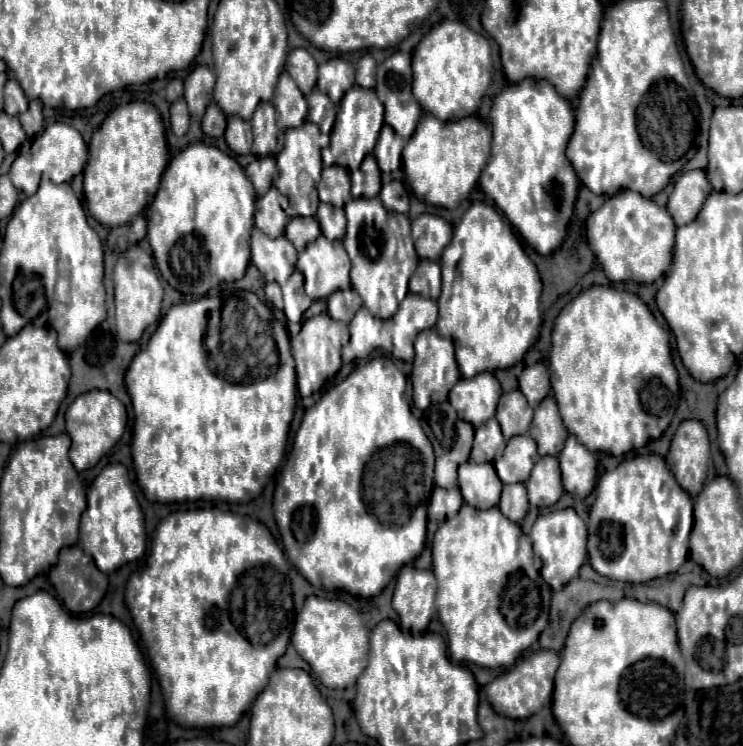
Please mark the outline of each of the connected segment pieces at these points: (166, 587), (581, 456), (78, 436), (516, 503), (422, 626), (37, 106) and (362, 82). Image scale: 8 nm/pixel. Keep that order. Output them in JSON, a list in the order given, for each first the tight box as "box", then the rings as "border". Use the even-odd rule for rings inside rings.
[{"box":[126,508,294,728],"border":[[[198,508],[198,510],[188,510],[188,512],[171,513],[168,518],[164,518],[160,522],[160,526],[156,528],[156,534],[154,534],[154,538],[150,542],[150,556],[147,557],[146,566],[142,571],[131,575],[130,580],[128,580],[128,586],[126,586],[126,606],[128,606],[128,610],[130,610],[132,618],[134,618],[136,628],[140,630],[140,636],[142,636],[142,642],[144,642],[144,650],[146,650],[146,654],[150,658],[150,664],[152,664],[158,680],[160,680],[168,714],[180,726],[188,726],[188,728],[196,728],[196,726],[198,728],[234,726],[240,720],[240,716],[250,708],[250,704],[256,698],[256,694],[260,694],[260,690],[264,690],[264,686],[269,682],[270,673],[276,667],[278,657],[286,652],[289,638],[292,634],[292,626],[294,626],[292,590],[290,590],[290,580],[286,584],[286,574],[288,574],[288,562],[284,560],[282,548],[278,550],[272,534],[258,520],[252,520],[248,516],[238,516],[238,514],[230,511],[218,510],[218,508],[202,508],[202,510]],[[278,572],[280,572],[280,592],[276,592]],[[228,614],[232,614],[232,622],[236,622],[236,628],[254,646],[234,628],[234,624],[230,622]]]},{"box":[560,436,596,498],"border":[[[568,436],[560,456],[560,470],[562,470],[562,484],[566,492],[586,498],[596,480],[596,456],[576,440],[576,436]]]},{"box":[66,390,126,472],"border":[[[92,390],[80,394],[66,410],[66,432],[72,438],[70,460],[78,472],[94,468],[100,458],[122,438],[126,428],[126,408],[110,392]]]},{"box":[498,484,528,522],"border":[[[525,484],[504,485],[498,508],[500,508],[500,512],[508,520],[520,522],[526,516],[526,512],[528,512],[528,498],[526,498]]]},{"box":[392,566,438,636],"border":[[[414,566],[400,568],[396,576],[392,608],[400,616],[402,632],[418,636],[428,628],[436,612],[436,588],[438,582],[432,570],[418,570]]]},{"box":[20,100,44,138],"border":[[[32,100],[28,110],[24,114],[20,114],[20,124],[28,138],[34,138],[42,130],[44,118],[42,118],[42,102],[40,100]]]},{"box":[356,54,376,88],"border":[[[364,54],[356,66],[356,84],[362,88],[374,88],[376,84],[376,62],[370,54]]]}]

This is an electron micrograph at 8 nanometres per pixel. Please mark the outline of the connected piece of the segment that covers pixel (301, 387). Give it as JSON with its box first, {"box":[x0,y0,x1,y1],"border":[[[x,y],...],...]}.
{"box":[272,314,349,397],"border":[[[320,314],[320,316],[306,320],[297,336],[290,336],[286,326],[277,320],[273,321],[272,327],[275,342],[276,334],[280,334],[280,332],[288,334],[288,344],[290,344],[291,355],[295,363],[297,397],[312,396],[314,392],[318,392],[324,386],[324,382],[334,378],[334,374],[340,370],[342,365],[341,345],[349,342],[345,324],[328,318],[328,314]]]}

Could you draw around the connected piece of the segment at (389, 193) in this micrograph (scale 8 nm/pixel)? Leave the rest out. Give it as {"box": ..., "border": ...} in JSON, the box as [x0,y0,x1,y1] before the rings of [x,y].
{"box":[380,180,408,214],"border":[[[392,180],[384,184],[380,190],[380,200],[384,202],[384,208],[388,212],[400,212],[400,214],[408,212],[408,194],[400,180]]]}

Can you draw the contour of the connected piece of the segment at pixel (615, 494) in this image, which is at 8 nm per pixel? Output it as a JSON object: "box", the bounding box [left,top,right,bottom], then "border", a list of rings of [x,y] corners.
{"box":[588,454,693,582],"border":[[[656,454],[649,455],[636,455],[633,458],[627,458],[620,463],[618,468],[610,470],[610,472],[604,472],[598,480],[598,486],[596,486],[596,500],[590,508],[590,518],[588,518],[588,560],[592,564],[592,568],[606,576],[606,578],[612,578],[612,580],[620,580],[620,582],[650,582],[654,578],[662,578],[666,574],[675,573],[680,568],[680,564],[688,558],[688,544],[689,544],[689,534],[693,527],[693,504],[690,500],[690,496],[678,486],[676,478],[672,476],[670,468],[666,466],[664,458],[662,456],[656,456]]]}

